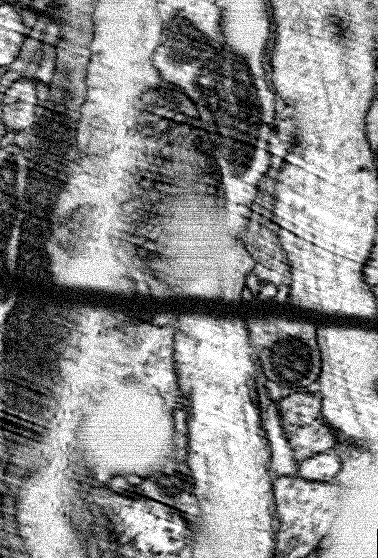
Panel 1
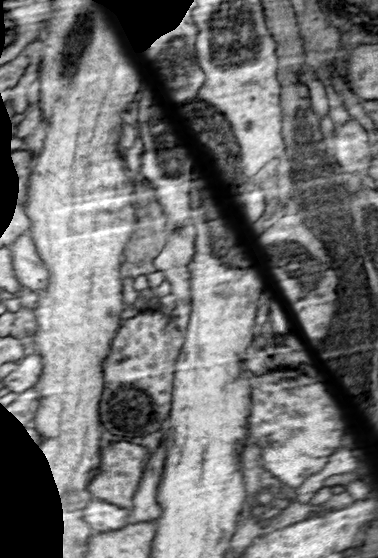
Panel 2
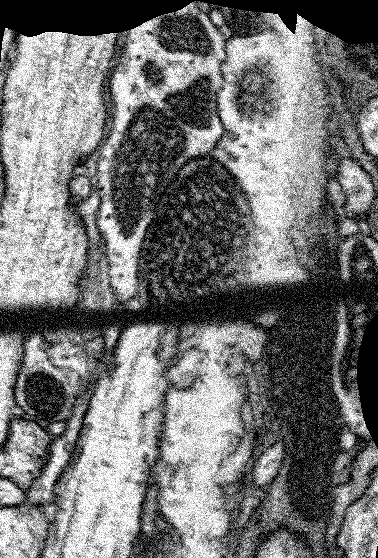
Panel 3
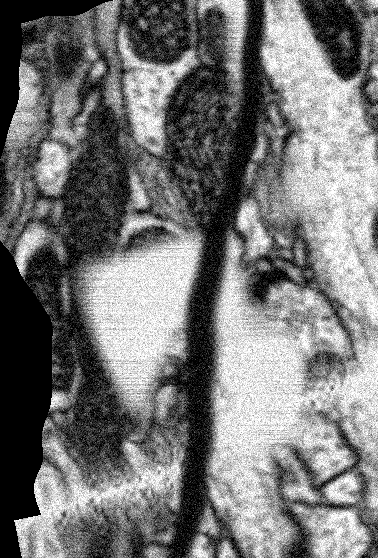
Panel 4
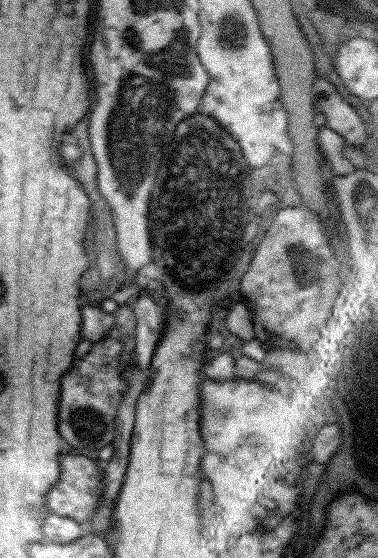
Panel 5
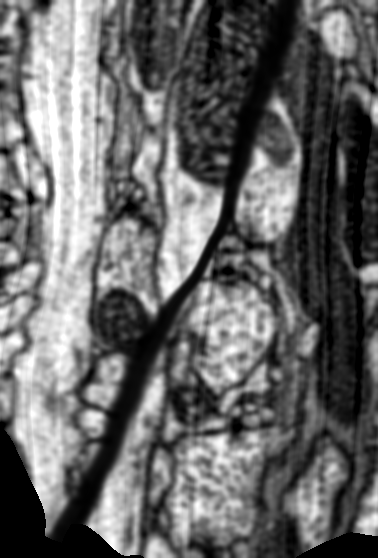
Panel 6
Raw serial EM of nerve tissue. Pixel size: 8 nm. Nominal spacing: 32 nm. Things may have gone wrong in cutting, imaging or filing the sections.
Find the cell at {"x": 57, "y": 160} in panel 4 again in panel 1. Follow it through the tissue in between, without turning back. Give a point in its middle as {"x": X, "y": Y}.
{"x": 18, "y": 103}

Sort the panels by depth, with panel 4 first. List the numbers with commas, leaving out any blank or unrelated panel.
4, 6, 2, 1, 3, 5

